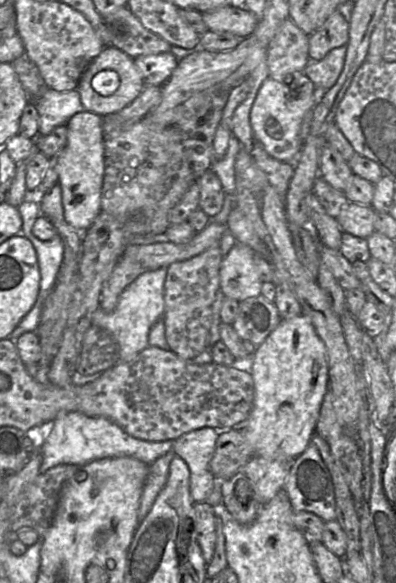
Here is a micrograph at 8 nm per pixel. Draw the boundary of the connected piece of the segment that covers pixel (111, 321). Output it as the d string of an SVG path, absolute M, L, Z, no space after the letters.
M161 267L143 273L125 288L113 312L105 313L99 306L93 314L92 324L108 330L116 339L120 349L119 361L130 360L149 346L150 329L158 320L163 319L164 315L164 284L167 269Z

